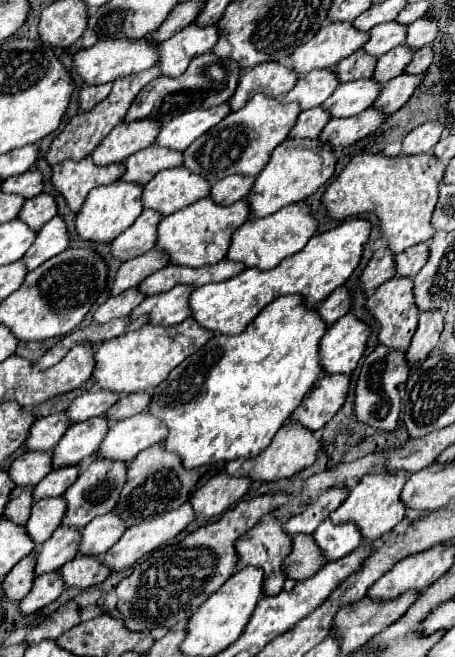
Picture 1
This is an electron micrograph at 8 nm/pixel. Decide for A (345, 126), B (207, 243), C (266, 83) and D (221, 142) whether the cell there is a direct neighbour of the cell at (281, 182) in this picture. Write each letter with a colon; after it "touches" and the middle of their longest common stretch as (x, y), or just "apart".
A: touches (327, 145)
B: touches (248, 207)
C: apart
D: touches (269, 156)

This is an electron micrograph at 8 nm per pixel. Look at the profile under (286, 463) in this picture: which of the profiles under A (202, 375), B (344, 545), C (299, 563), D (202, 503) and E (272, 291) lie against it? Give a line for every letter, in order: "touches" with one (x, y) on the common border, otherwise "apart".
A: touches (261, 450)
B: apart
C: apart
D: touches (236, 476)
E: apart

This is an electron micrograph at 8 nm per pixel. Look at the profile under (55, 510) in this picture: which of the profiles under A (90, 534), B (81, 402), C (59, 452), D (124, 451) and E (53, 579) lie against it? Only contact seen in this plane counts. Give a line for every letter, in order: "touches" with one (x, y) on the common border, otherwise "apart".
A: apart
B: apart
C: apart
D: apart
E: apart

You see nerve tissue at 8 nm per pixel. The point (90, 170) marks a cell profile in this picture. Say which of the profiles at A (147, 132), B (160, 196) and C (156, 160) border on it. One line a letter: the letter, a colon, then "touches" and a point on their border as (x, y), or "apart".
A: touches (102, 165)
B: apart
C: touches (122, 171)

